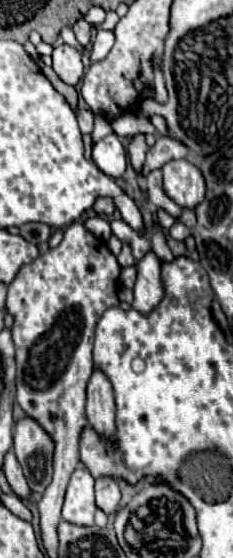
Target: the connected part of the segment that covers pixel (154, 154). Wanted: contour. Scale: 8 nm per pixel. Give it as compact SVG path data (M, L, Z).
M160 136L156 140L156 144L148 150L146 154L146 164L144 164L144 174L148 174L154 168L162 168L168 160L174 158L186 158L188 150L186 146L182 146L182 142L178 142L176 138L166 138Z

